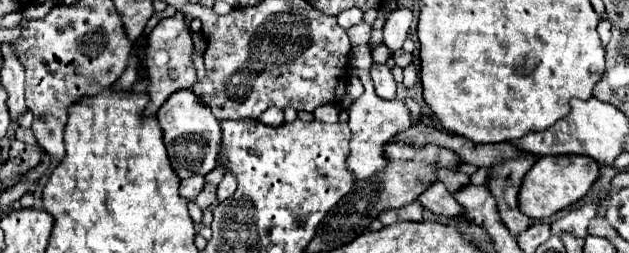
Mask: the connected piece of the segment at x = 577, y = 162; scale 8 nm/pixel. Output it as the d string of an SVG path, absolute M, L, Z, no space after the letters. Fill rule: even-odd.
M546 155L524 175L518 191L518 209L530 219L546 219L582 199L598 179L598 163L586 155Z

